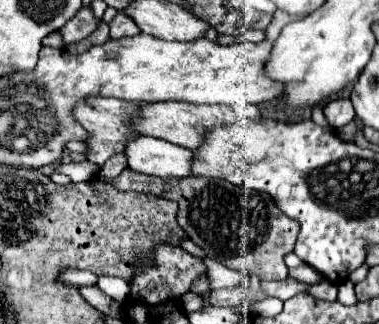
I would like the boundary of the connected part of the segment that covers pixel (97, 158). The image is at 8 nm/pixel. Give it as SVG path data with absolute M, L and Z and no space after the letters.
M93 96L85 100L85 104L79 102L73 108L73 116L77 118L77 122L93 134L85 142L87 160L103 166L113 154L119 154L125 150L125 140L133 140L133 136L139 136L139 132L133 132L133 128L129 128L129 116L133 116L133 112L137 112L137 104L117 100L117 98L101 98L101 96Z

